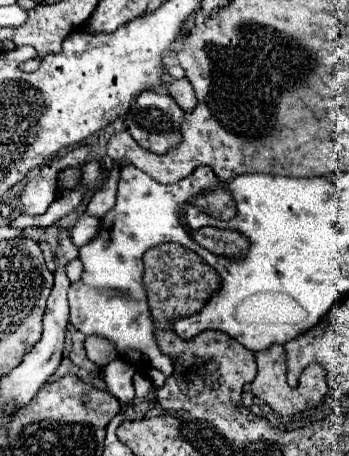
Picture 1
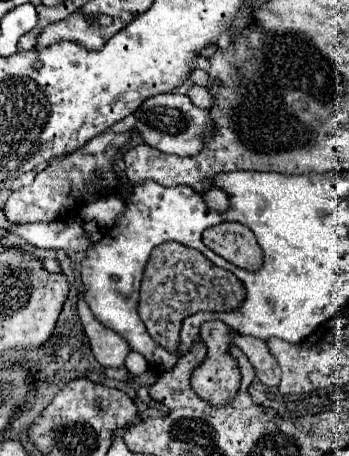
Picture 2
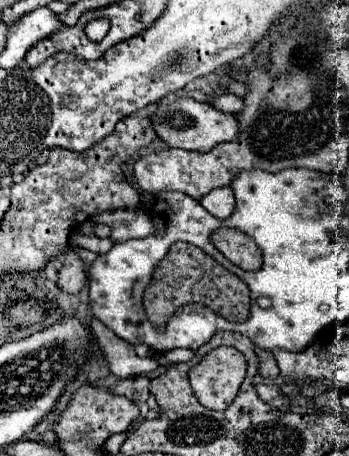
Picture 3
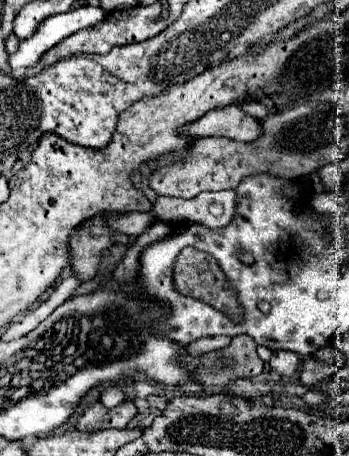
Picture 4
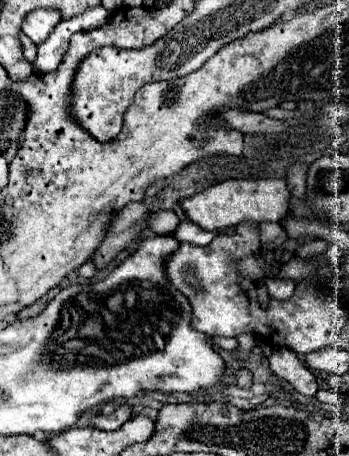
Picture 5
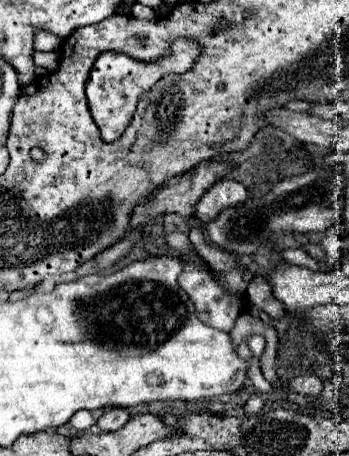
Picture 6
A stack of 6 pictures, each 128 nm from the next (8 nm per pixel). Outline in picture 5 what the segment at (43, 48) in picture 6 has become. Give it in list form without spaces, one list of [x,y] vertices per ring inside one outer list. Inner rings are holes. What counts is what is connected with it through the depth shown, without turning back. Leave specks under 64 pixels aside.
[[[36,8],[36,12],[30,12],[24,18],[22,24],[22,32],[34,42],[40,44],[48,38],[48,34],[54,30],[54,26],[62,20],[60,12],[52,10],[52,8]]]

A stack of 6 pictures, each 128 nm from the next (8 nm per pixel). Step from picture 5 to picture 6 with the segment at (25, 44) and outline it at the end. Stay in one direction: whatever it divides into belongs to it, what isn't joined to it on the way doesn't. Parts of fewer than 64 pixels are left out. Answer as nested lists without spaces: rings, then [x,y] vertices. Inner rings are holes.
[[[34,52],[34,54],[32,54],[32,58],[34,58],[34,64],[36,64],[36,66],[50,68],[50,72],[54,72],[54,70],[58,68],[56,54],[54,54],[54,52]]]

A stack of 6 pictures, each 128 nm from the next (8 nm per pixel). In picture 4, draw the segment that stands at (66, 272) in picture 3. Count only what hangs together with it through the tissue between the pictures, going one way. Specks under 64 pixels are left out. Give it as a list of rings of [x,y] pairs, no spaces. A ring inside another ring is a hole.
[[[98,214],[92,220],[86,220],[76,232],[70,236],[70,268],[80,282],[88,282],[96,276],[100,266],[100,254],[112,246],[110,234],[118,240],[118,244],[126,244],[126,236],[112,232],[106,226],[106,214]]]

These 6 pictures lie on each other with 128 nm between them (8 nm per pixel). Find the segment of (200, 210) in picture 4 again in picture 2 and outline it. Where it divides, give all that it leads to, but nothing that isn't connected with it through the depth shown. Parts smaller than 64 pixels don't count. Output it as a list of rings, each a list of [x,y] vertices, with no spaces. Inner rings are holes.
[[[216,188],[208,190],[206,196],[204,196],[204,200],[206,200],[208,206],[210,206],[212,210],[216,210],[216,212],[224,212],[224,210],[228,208],[228,196],[226,196],[222,190],[216,190]]]

